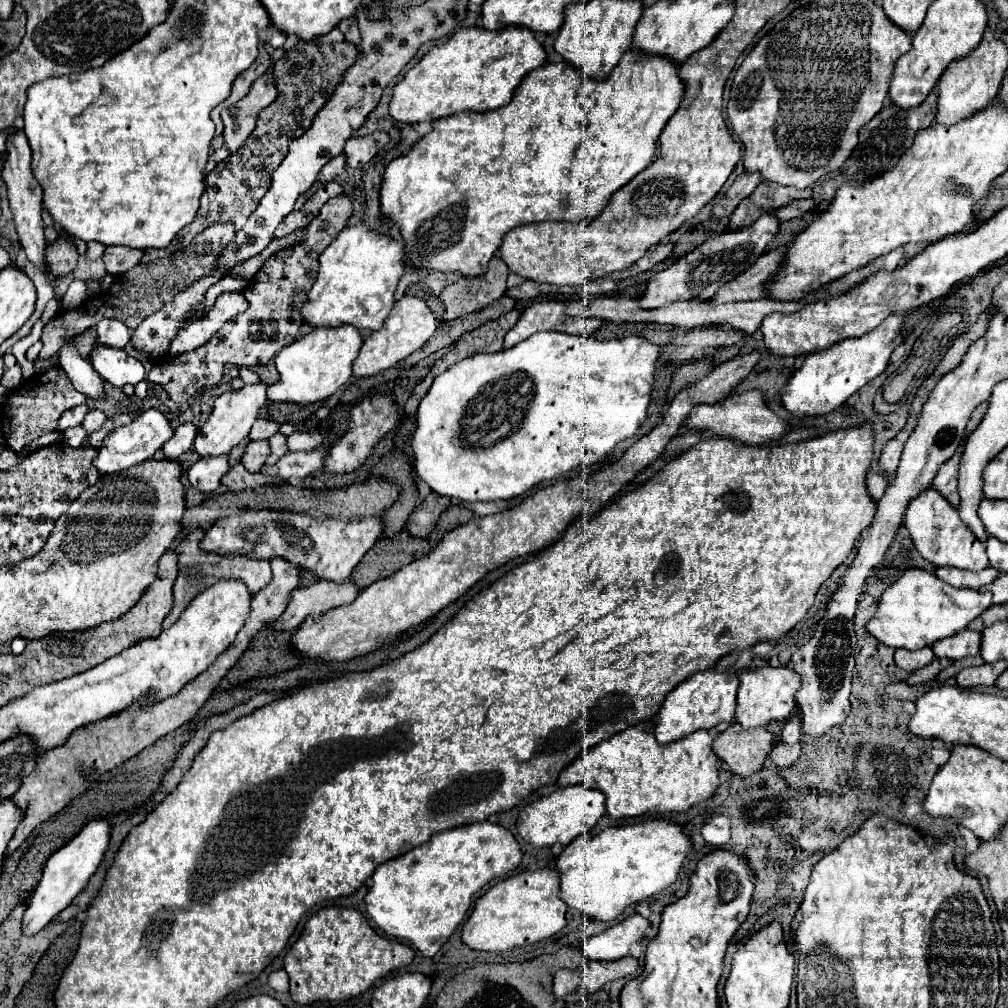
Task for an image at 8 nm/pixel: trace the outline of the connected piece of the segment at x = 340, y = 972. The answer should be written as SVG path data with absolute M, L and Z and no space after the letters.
M343 906L321 908L317 914L313 914L307 920L303 934L299 936L299 940L291 946L291 950L285 956L285 972L289 974L289 982L291 982L289 994L297 1004L311 1004L319 1000L343 1002L343 1000L349 1000L349 998L355 998L367 992L385 974L389 974L391 970L399 966L411 964L413 958L415 958L415 950L409 944L375 932L361 912L353 908L343 908Z

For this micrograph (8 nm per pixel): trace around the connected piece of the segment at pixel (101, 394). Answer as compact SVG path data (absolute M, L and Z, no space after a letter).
M67 340L63 344L63 348L59 350L59 364L65 370L65 374L69 376L75 390L85 394L89 400L103 402L107 398L105 388L103 388L103 378L95 372L95 368L91 366L89 360L85 360L77 354L73 340Z

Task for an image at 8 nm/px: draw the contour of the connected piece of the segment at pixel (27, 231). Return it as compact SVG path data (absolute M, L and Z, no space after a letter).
M11 132L7 140L7 162L1 172L7 188L9 188L9 204L15 218L15 226L19 232L19 242L27 254L27 258L43 272L45 270L45 238L43 238L43 222L41 222L41 202L43 202L43 188L35 180L31 172L31 148L25 140L23 132Z

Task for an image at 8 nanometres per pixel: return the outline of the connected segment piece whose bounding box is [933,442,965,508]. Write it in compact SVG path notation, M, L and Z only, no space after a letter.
M961 442L961 446L957 448L957 452L939 468L933 486L939 488L939 492L957 508L959 506L959 492L957 492L957 478L959 478L959 462L961 462L961 454L963 454L963 446L965 442Z

